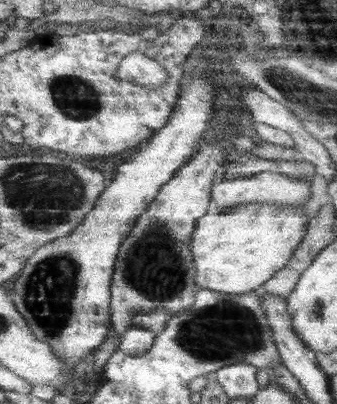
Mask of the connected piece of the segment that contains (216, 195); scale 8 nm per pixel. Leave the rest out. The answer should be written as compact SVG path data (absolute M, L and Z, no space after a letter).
M261 172L243 179L221 179L212 189L212 200L219 211L247 203L276 203L277 205L305 205L311 199L311 182L277 172Z

